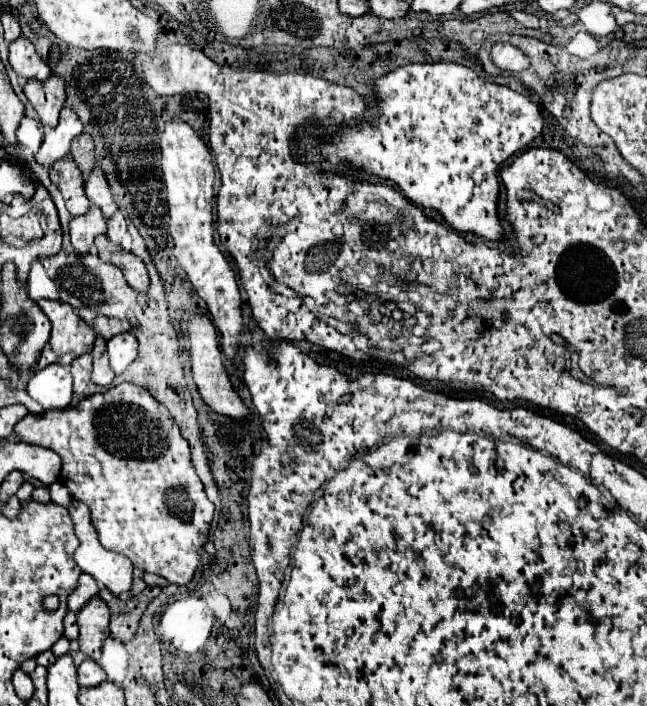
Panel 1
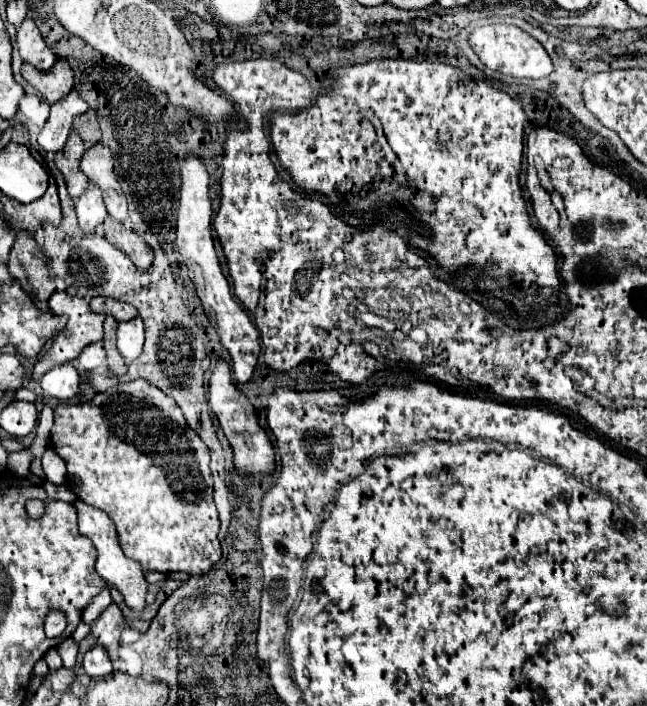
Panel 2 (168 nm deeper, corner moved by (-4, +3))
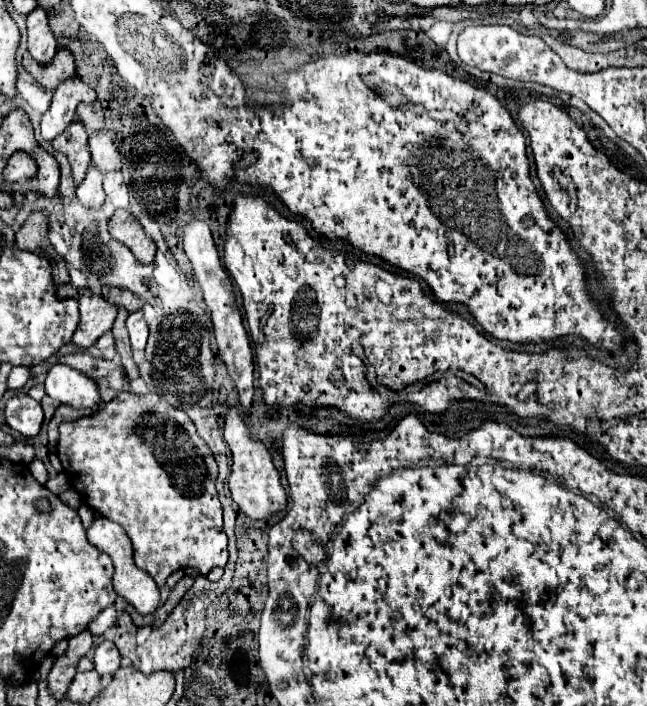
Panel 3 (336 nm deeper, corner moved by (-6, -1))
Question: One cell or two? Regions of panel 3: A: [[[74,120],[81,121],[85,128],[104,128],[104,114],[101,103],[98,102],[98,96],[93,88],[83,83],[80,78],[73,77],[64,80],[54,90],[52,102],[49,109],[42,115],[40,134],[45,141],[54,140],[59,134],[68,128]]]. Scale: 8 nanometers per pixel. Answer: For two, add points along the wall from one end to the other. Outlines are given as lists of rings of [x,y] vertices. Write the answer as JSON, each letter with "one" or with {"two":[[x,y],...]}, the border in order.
{"A":{"two":[[97,101],[95,100],[90,103],[81,102],[75,109],[75,119]]}}

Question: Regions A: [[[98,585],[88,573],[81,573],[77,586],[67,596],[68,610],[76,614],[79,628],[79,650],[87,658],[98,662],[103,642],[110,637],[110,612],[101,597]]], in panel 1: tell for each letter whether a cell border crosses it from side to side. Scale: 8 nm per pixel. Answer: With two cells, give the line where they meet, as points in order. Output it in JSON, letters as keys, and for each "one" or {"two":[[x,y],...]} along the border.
{"A":{"two":[[97,594],[95,593],[90,597],[76,614]]}}

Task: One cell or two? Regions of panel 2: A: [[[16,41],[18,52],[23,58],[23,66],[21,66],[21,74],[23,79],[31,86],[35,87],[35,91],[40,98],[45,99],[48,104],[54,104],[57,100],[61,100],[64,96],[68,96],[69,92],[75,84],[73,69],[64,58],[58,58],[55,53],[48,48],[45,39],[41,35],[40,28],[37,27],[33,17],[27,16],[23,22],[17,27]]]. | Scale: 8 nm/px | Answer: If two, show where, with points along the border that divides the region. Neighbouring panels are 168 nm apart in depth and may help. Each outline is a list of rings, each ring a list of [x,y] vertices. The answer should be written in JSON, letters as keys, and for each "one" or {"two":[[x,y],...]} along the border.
{"A":{"two":[[58,58],[51,67],[45,70],[34,67],[30,63],[24,63]]}}

